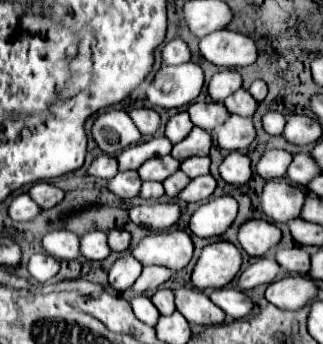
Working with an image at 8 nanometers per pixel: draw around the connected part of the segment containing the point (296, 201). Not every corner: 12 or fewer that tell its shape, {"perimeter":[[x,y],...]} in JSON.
{"perimeter":[[269,180],[263,212],[283,224],[301,216],[305,192],[285,180]]}

